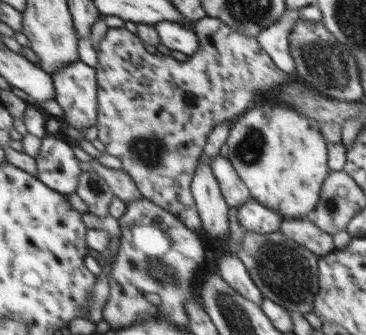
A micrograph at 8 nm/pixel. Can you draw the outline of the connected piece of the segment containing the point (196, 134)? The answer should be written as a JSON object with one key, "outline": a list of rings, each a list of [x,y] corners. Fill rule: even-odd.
{"outline":[[[211,17],[202,18],[196,21],[191,29],[198,38],[198,51],[192,57],[188,58],[186,62],[179,62],[171,56],[164,56],[164,54],[150,54],[142,45],[141,40],[137,35],[132,34],[126,28],[108,28],[106,35],[102,38],[101,42],[94,44],[98,46],[98,64],[95,67],[96,81],[97,81],[97,123],[95,126],[98,128],[98,139],[105,146],[106,151],[122,161],[122,170],[126,171],[136,183],[143,198],[148,199],[150,202],[161,206],[164,210],[172,213],[182,224],[185,224],[193,231],[199,231],[203,226],[201,225],[201,218],[195,205],[193,194],[191,193],[191,182],[194,178],[198,159],[201,156],[204,146],[207,143],[207,137],[211,134],[212,129],[224,120],[233,119],[240,114],[246,112],[249,108],[254,95],[258,91],[270,90],[276,88],[286,82],[286,78],[290,78],[286,72],[280,70],[274,65],[270,56],[258,44],[256,37],[244,35],[240,31],[228,27],[224,22]]]}

